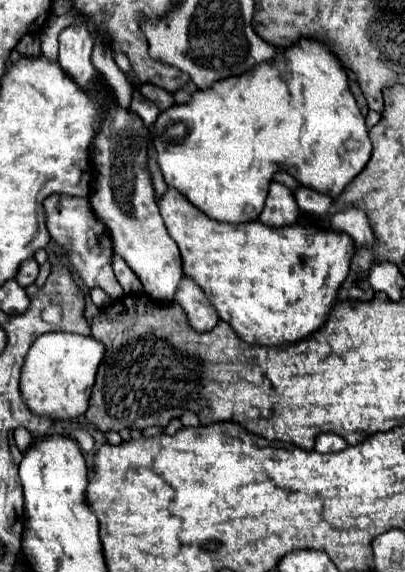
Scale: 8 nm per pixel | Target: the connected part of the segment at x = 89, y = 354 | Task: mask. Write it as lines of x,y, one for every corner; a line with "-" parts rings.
49,332
33,342
21,372
21,394
35,414
51,418
77,418
89,406
95,374
105,356
105,346
93,336

